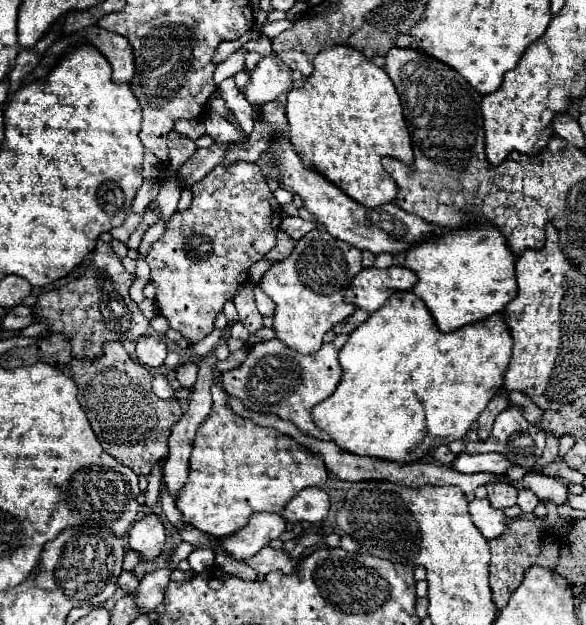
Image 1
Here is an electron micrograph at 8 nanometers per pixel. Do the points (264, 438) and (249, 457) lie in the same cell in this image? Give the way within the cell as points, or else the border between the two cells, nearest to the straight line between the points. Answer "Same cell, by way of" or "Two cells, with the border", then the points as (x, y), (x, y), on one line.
Same cell, by way of (259, 450)

